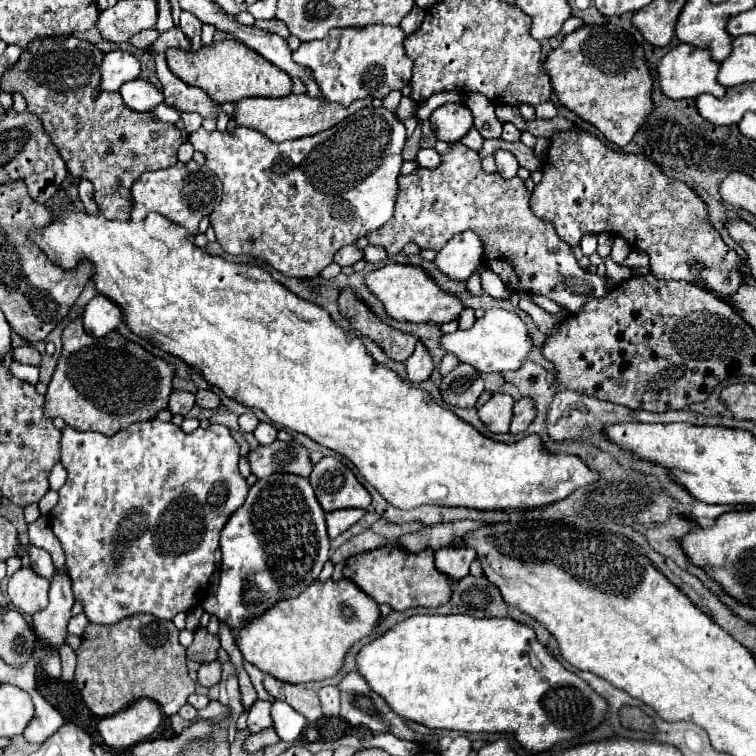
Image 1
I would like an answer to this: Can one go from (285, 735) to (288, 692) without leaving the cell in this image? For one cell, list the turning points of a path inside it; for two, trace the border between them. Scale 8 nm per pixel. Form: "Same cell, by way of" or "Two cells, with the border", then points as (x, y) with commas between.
Two cells, with the border (276, 700), (283, 701), (284, 703), (288, 703), (288, 705), (291, 705), (298, 713), (300, 713), (300, 715), (303, 715), (307, 719), (308, 723)

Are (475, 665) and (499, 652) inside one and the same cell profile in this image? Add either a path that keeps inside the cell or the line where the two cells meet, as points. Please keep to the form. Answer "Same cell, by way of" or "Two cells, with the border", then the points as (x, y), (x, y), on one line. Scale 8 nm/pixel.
Same cell, by way of (488, 663)

